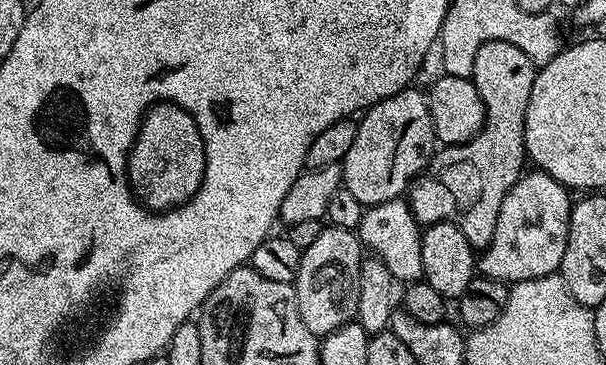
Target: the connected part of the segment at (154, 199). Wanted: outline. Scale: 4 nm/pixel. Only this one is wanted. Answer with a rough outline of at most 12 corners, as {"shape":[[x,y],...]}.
{"shape":[[172,102],[150,106],[128,151],[149,212],[198,192],[204,141]]}

